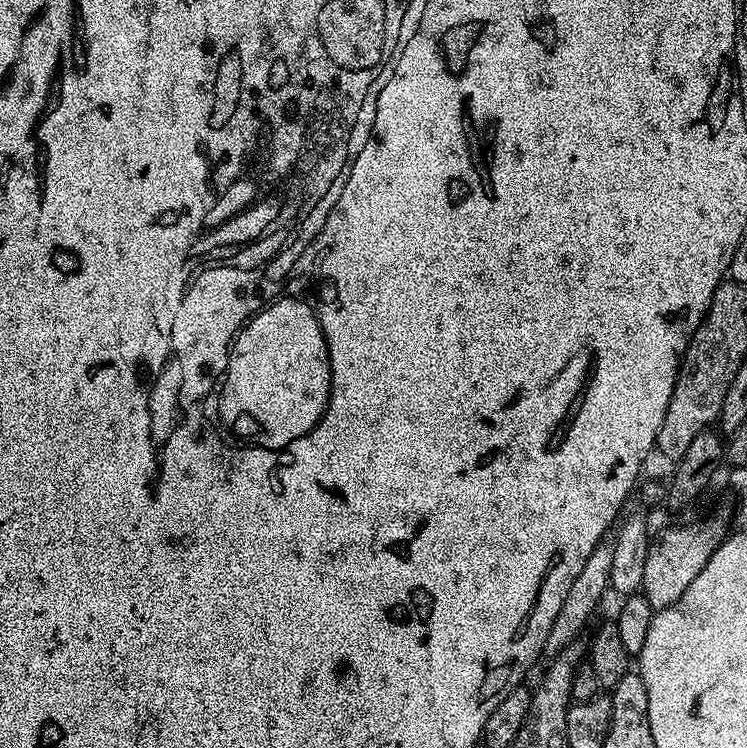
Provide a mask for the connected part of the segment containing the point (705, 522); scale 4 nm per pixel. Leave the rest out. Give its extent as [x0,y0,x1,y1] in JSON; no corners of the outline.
[641,506,731,611]

